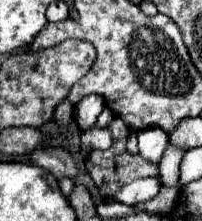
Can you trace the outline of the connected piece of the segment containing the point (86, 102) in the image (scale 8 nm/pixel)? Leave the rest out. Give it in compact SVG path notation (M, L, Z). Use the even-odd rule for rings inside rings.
M89 95L89 97L81 99L75 105L75 121L77 121L79 129L87 131L87 129L95 127L97 117L101 115L103 107L105 107L105 101L99 95Z

